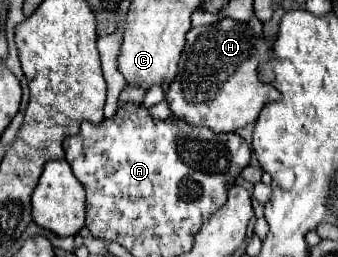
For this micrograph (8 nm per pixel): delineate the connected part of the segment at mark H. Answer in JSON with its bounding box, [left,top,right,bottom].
[167,18,279,132]

